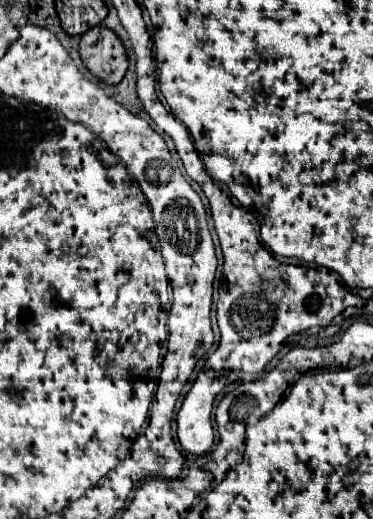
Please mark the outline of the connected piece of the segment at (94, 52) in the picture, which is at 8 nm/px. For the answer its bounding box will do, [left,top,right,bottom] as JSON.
[79,24,127,84]

